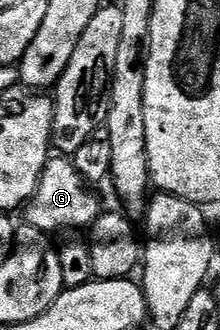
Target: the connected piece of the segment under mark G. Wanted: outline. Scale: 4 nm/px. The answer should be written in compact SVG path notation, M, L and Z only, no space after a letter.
M49 158L47 165L42 169L38 189L23 208L23 222L27 226L45 233L60 230L68 231L64 233L72 233L75 232L72 231L75 227L91 228L102 213L102 207L100 207L100 203L92 191L95 190L85 181L82 173L78 173L78 169L72 164L71 158Z

